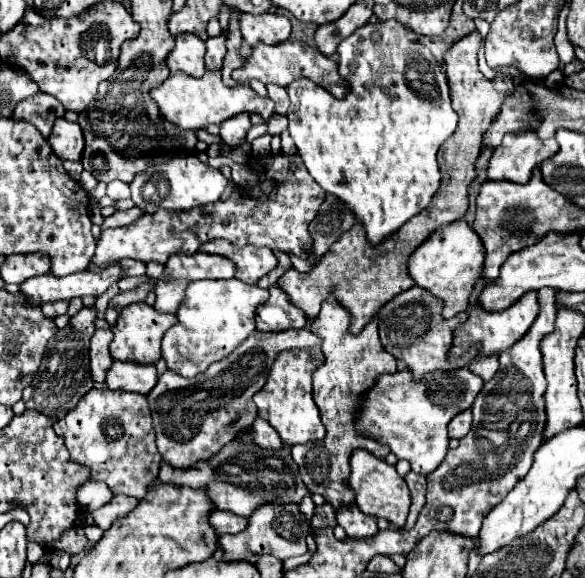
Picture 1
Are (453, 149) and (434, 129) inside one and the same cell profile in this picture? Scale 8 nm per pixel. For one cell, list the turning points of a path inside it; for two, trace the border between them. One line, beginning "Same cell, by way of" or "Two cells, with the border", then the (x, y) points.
Two cells, with the border (432, 200), (434, 200), (442, 183), (442, 173), (437, 159), (439, 149), (458, 127), (458, 115), (452, 106), (446, 76)

